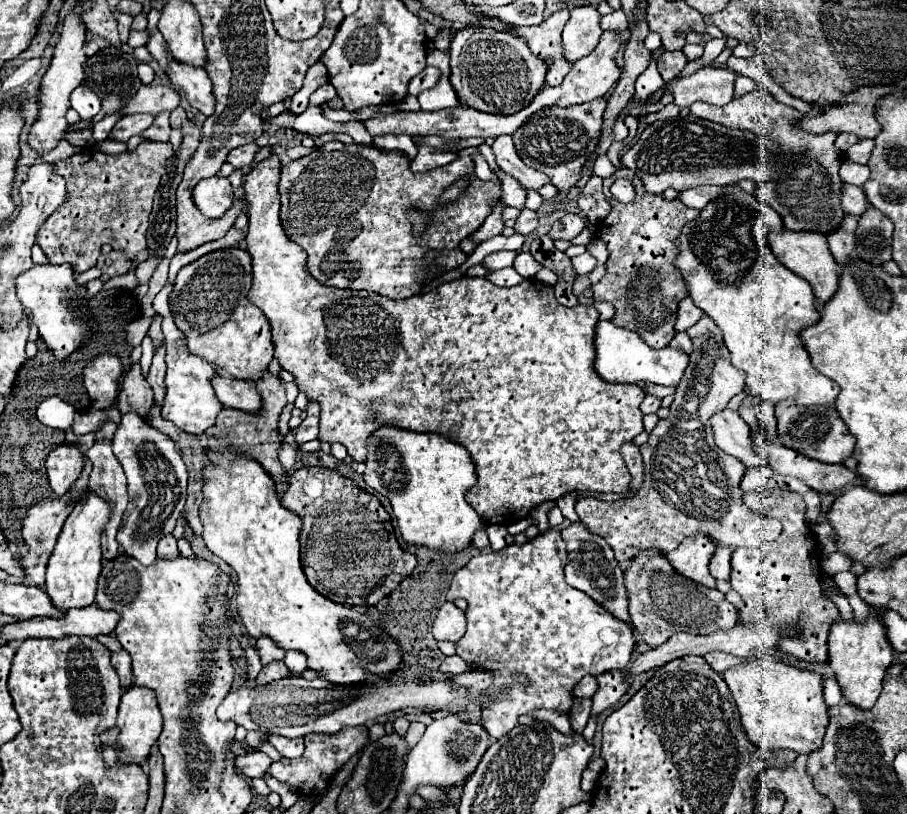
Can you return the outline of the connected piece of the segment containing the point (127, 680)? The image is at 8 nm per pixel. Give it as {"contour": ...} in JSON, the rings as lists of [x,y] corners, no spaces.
{"contour":[[[119,651],[119,653],[113,653],[111,657],[111,665],[115,667],[119,679],[121,679],[121,689],[125,691],[127,687],[133,685],[133,673],[131,673],[131,657],[127,651]]]}

